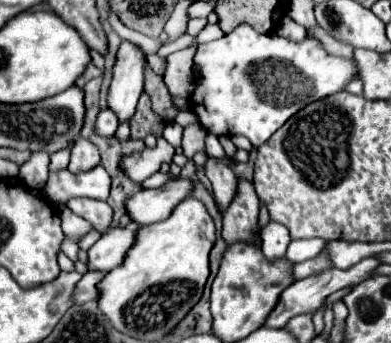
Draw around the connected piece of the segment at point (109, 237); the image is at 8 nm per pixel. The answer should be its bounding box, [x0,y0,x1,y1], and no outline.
[87,224,139,272]

